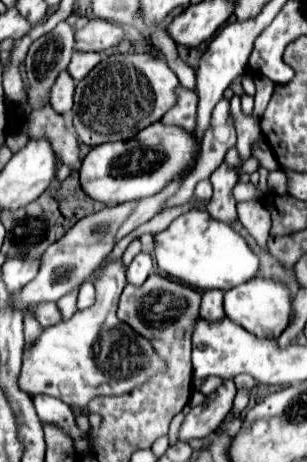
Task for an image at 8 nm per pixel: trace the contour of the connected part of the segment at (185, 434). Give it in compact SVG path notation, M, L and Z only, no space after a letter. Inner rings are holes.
M227 378L225 384L209 394L209 398L203 402L203 406L191 408L191 412L185 416L181 428L179 428L179 442L189 440L201 440L215 432L215 428L223 422L227 412L233 406L233 398L237 394L237 388L233 384L233 378Z

